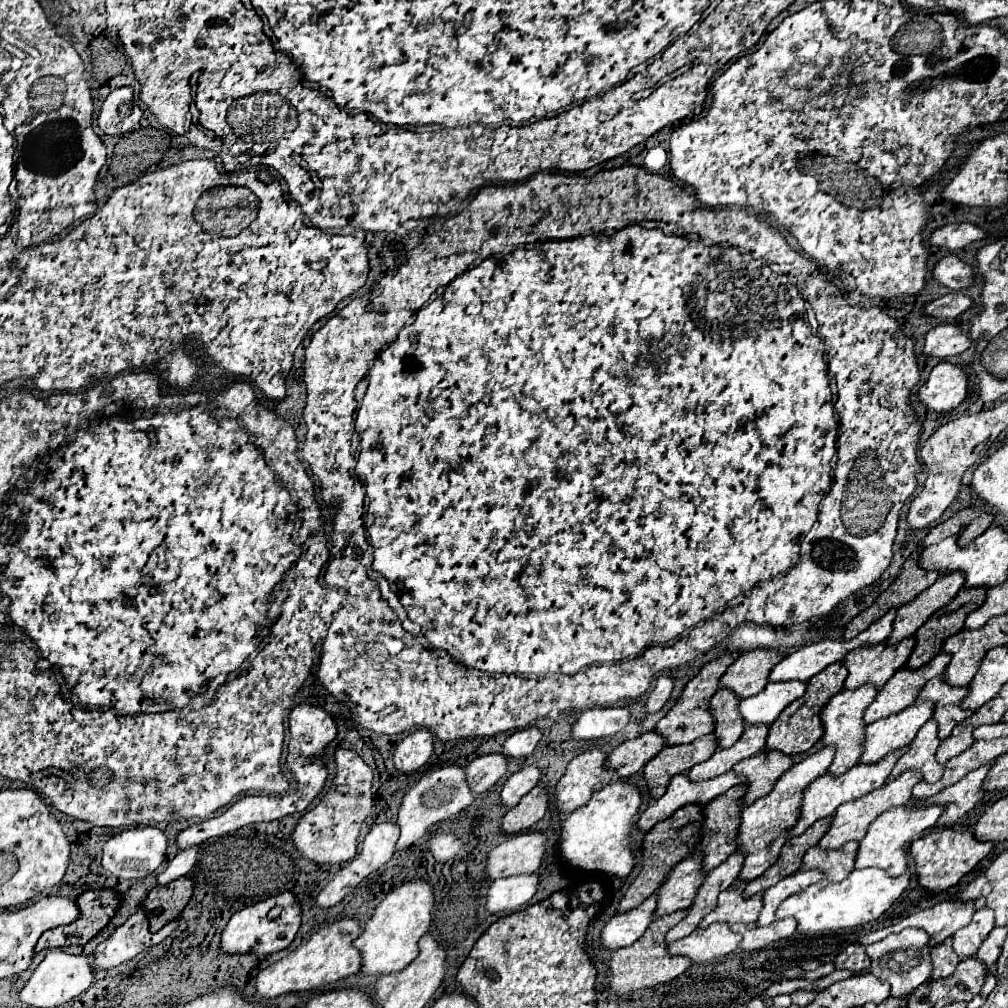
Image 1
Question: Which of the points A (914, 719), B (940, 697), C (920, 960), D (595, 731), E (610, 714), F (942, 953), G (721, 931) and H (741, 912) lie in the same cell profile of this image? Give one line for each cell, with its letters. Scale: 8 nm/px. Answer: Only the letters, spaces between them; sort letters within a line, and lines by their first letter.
A
B
C
D E
F
G
H

